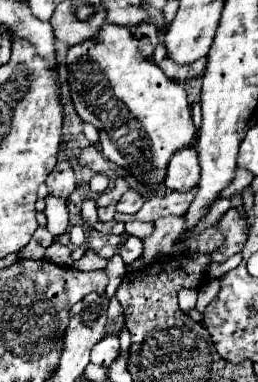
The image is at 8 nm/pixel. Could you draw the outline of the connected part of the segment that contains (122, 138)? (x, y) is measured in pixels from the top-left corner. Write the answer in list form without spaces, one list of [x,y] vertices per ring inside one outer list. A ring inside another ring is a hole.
[[[102,24],[92,42],[80,42],[68,48],[66,54],[68,86],[74,108],[84,122],[90,122],[100,132],[102,154],[114,164],[126,168],[146,186],[160,186],[164,182],[164,170],[176,150],[192,146],[196,140],[196,126],[188,108],[184,86],[168,80],[156,64],[148,64],[138,54],[138,44],[126,26]]]

